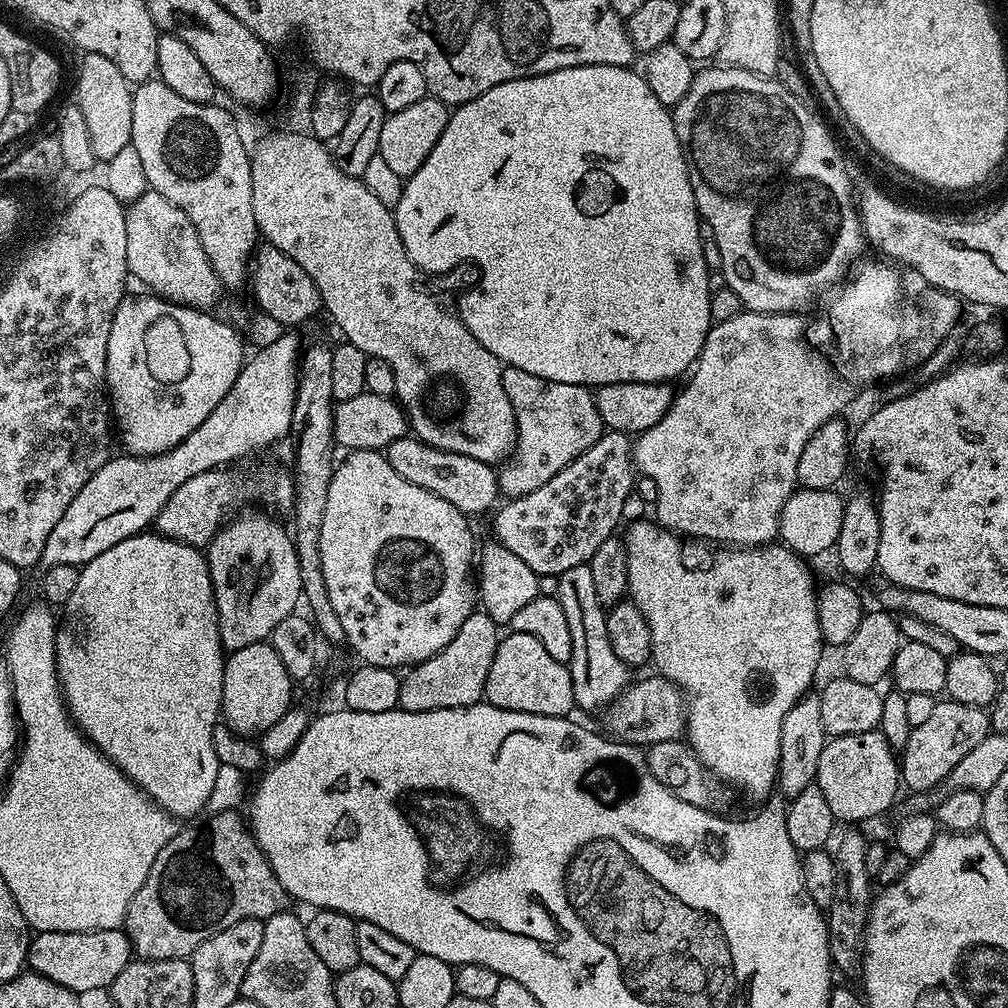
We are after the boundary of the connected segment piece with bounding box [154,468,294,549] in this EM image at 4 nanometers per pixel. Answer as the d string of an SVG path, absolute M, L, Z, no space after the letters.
M280 468L274 469L273 472L264 472L256 483L232 471L236 470L217 470L197 474L195 478L182 482L182 486L178 486L174 494L170 494L170 502L166 502L166 506L162 506L162 510L157 514L155 531L171 540L203 549L220 533L220 529L224 527L229 517L241 507L239 504L243 500L258 495L276 508L291 509L294 486L292 476L285 469L285 473Z

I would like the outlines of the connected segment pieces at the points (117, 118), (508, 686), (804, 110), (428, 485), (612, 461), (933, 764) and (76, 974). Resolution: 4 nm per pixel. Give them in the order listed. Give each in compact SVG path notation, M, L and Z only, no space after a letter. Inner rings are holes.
M93 52L81 55L80 73L76 76L76 96L74 103L82 110L86 118L86 127L90 133L90 147L94 150L97 161L107 162L132 142L132 119L134 106L132 105L133 85L110 62L110 58L102 58L102 54Z
M509 631L501 639L498 650L494 654L494 662L490 662L490 674L486 674L484 700L493 704L495 708L510 710L511 712L563 717L567 717L571 713L568 711L573 711L576 703L569 665L550 658L549 652L542 647L542 642L538 642L538 638L534 638L530 634L513 631Z
M704 66L697 71L696 77L690 82L690 90L686 90L686 98L682 98L682 102L678 102L671 109L674 130L678 134L678 142L688 163L696 210L700 213L701 221L706 225L707 231L708 228L712 231L709 232L710 238L718 246L719 271L724 272L728 288L734 294L738 294L743 307L749 312L799 313L801 311L799 308L804 308L811 300L818 299L824 291L827 293L835 289L849 275L853 265L861 259L860 251L866 248L864 227L860 225L858 204L854 199L854 192L852 196L852 184L848 181L844 160L836 149L835 138L828 133L829 125L819 115L816 117L790 89L783 88L778 82L779 79L759 76L741 68L708 67L712 66Z
M411 434L390 442L386 455L390 466L398 470L406 482L414 482L414 486L422 486L422 490L438 494L438 498L446 498L446 502L469 517L475 518L479 512L486 511L488 507L491 509L500 496L497 469L486 462L478 462L478 458L466 458L466 454L450 454L446 450L438 450Z
M605 431L604 435L598 438L598 442L594 442L594 446L590 446L590 450L583 452L578 458L574 458L574 462L570 462L570 466L566 466L558 474L554 474L554 478L550 478L550 482L546 482L546 486L538 486L538 490L530 490L530 494L525 496L511 497L507 502L501 503L495 509L496 521L493 522L492 528L496 531L494 536L495 543L506 546L506 550L513 552L517 558L522 558L522 562L526 562L526 566L530 566L530 570L534 570L537 576L556 575L560 576L566 570L571 570L573 566L582 566L592 559L594 550L598 550L598 546L602 546L602 542L606 542L606 538L610 538L617 531L616 524L621 523L620 515L622 514L622 502L626 502L626 498L634 490L634 465L630 459L630 436L626 432Z
M944 698L936 703L934 711L930 713L930 719L922 722L922 726L912 729L910 742L906 742L899 761L902 784L909 793L931 793L932 788L939 789L944 779L962 762L965 754L970 754L982 738L986 738L990 731L988 712L983 708L966 706L962 702Z
M94 930L93 932L36 932L28 945L27 967L40 976L66 986L71 992L85 994L106 990L134 959L127 932Z

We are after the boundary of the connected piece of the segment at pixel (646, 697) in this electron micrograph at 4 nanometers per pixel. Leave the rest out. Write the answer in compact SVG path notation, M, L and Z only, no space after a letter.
M651 674L645 680L629 683L628 687L603 709L603 731L621 744L647 746L658 742L679 740L686 732L686 701L683 691L665 676Z

